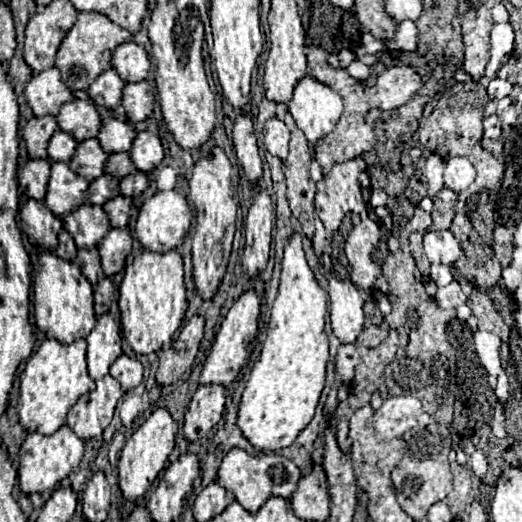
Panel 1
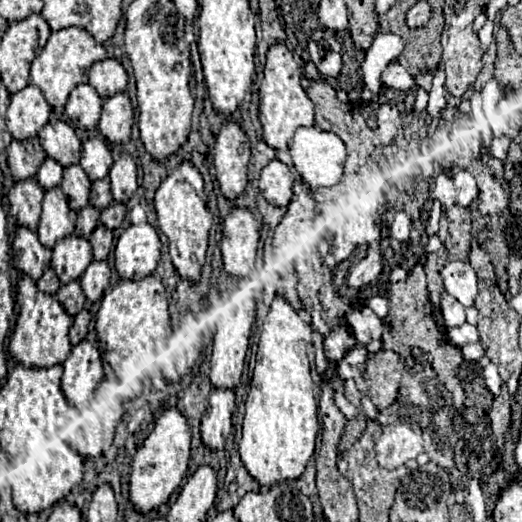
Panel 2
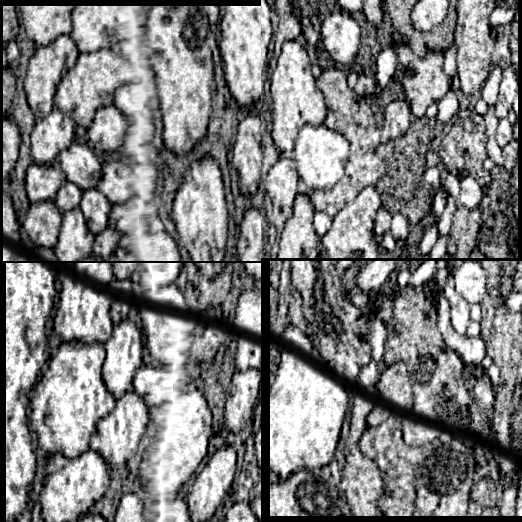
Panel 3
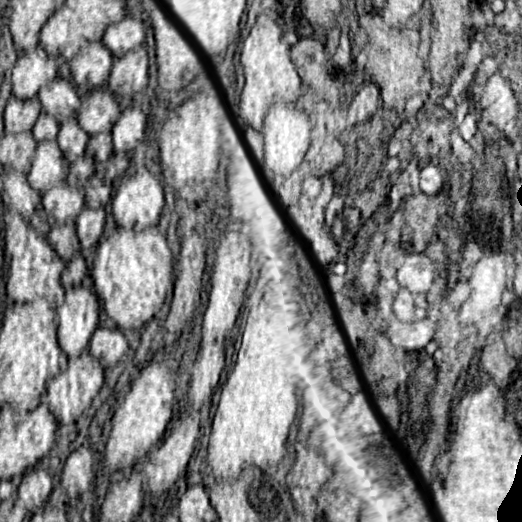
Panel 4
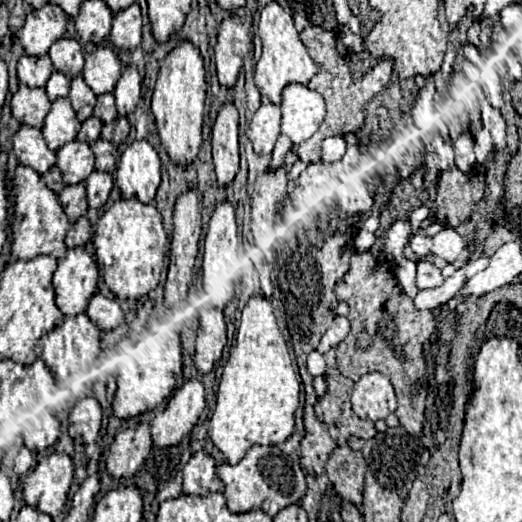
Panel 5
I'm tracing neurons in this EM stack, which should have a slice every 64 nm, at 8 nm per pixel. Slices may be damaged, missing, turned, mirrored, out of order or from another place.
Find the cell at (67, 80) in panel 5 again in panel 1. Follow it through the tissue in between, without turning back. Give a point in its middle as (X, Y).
(62, 146)

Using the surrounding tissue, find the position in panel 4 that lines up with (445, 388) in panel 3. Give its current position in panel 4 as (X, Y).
(384, 369)

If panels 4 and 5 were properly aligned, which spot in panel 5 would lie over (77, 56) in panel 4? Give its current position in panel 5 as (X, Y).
(82, 16)

